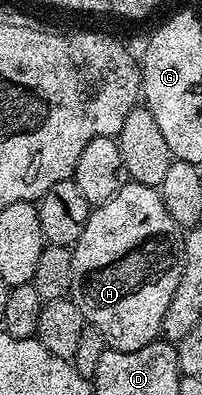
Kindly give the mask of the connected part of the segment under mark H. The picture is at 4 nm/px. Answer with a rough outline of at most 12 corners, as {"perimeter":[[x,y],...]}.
{"perimeter":[[123,184],[72,247],[69,300],[107,346],[159,340],[183,230]]}

